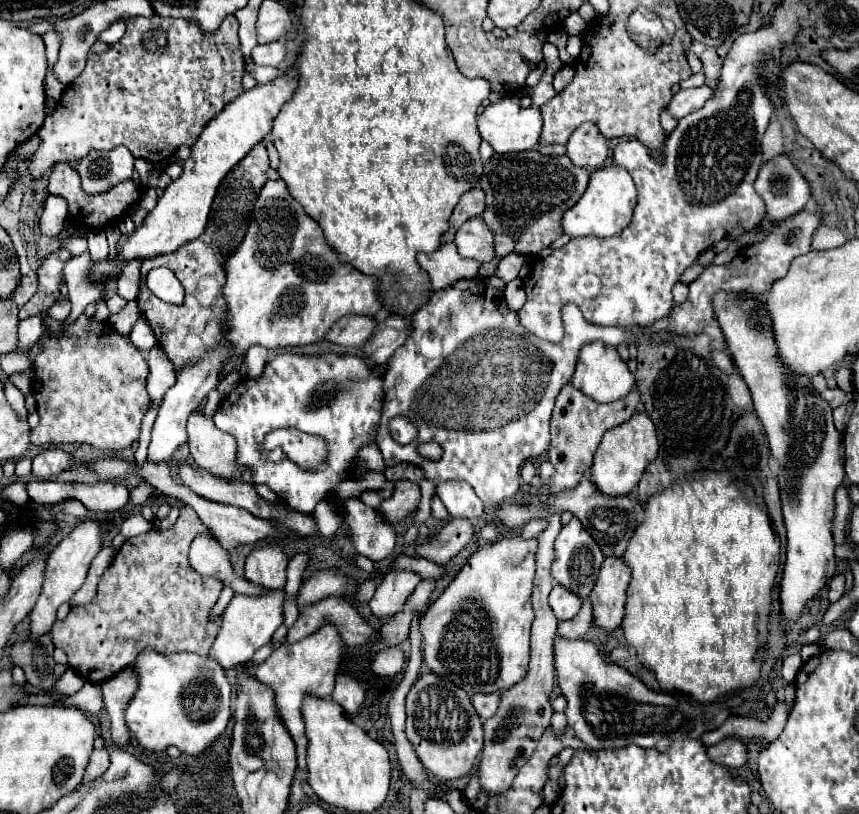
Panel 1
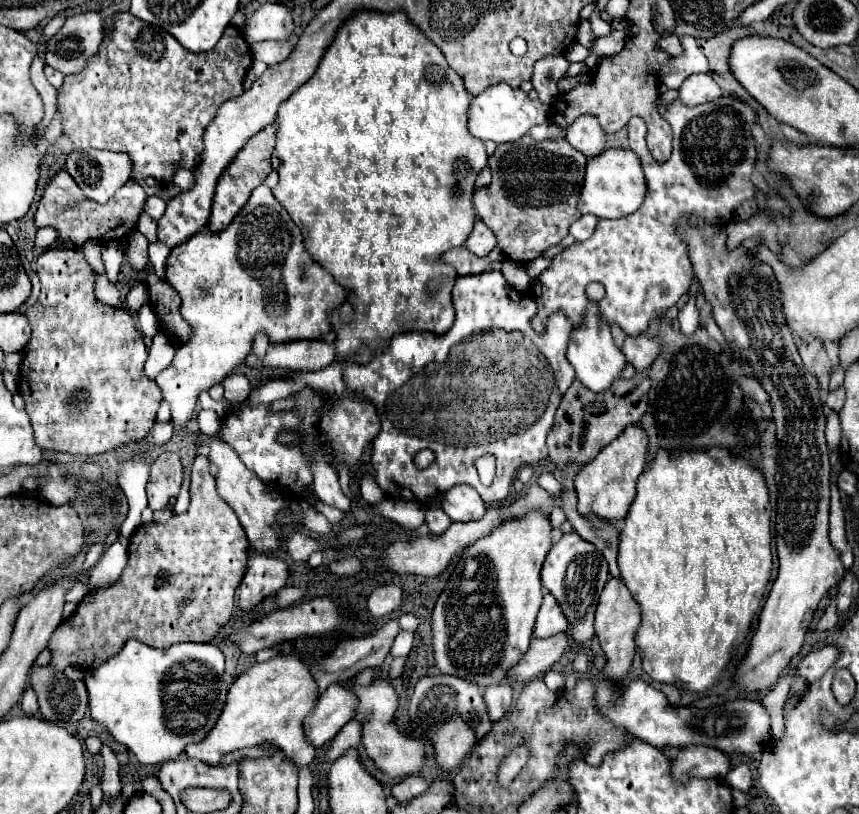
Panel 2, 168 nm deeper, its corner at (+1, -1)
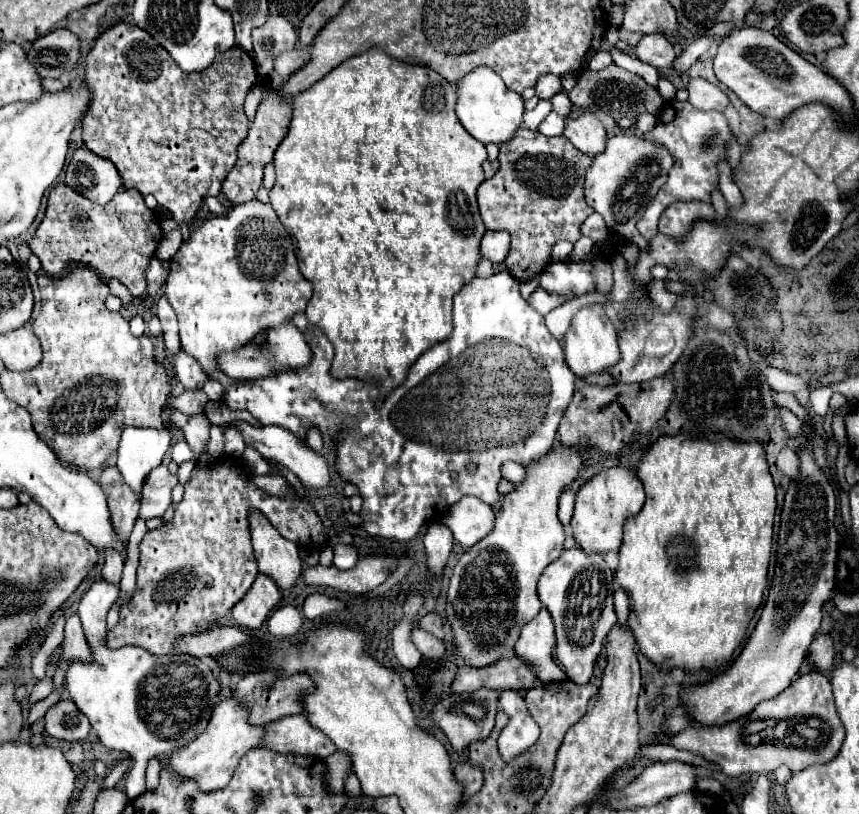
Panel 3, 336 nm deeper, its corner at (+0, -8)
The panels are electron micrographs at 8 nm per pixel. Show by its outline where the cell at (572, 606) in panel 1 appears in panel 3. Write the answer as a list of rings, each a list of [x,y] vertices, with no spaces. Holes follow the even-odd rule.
[[[543,607],[535,619],[525,623],[515,643],[515,655],[519,659],[525,659],[525,665],[531,667],[531,671],[541,683],[557,683],[565,681],[567,675],[553,661],[551,655],[553,649],[555,649],[555,627],[549,611],[545,611]]]

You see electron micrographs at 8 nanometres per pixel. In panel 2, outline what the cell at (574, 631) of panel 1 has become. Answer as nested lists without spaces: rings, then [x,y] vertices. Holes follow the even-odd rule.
[[[560,632],[560,634],[544,638],[544,640],[534,638],[530,642],[530,648],[524,654],[524,658],[508,672],[508,676],[518,682],[534,680],[536,676],[546,672],[548,666],[552,666],[560,660],[568,642],[570,642],[570,636],[566,632]]]

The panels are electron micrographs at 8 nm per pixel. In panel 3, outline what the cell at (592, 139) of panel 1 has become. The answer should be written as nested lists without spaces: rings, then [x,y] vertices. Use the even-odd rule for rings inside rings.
[[[585,111],[581,115],[575,115],[575,117],[567,119],[563,135],[581,153],[585,153],[589,157],[595,157],[597,153],[605,151],[605,141],[607,141],[605,127],[603,127],[603,123],[599,121],[599,117],[595,113]]]

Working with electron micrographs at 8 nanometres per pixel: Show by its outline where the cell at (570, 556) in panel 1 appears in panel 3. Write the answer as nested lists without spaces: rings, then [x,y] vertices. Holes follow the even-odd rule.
[[[573,547],[561,553],[539,579],[539,599],[555,625],[555,659],[573,683],[589,683],[607,633],[617,623],[613,611],[613,571],[603,557],[587,555]]]

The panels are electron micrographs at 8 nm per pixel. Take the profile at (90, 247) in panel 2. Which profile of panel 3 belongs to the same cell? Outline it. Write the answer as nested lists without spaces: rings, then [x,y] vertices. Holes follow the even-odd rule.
[[[113,279],[113,281],[109,281],[107,285],[109,285],[111,293],[113,293],[113,295],[117,295],[117,297],[123,301],[123,307],[129,307],[129,305],[133,303],[133,297],[129,295],[129,291],[127,291],[127,287],[125,287],[123,283],[119,283],[117,279]]]

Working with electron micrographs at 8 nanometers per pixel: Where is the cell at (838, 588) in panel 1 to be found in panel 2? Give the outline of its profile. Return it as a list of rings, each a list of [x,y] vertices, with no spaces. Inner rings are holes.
[[[836,595],[831,598],[830,604],[826,609],[825,613],[821,617],[820,621],[816,625],[817,631],[824,631],[830,630],[836,627],[838,622],[838,615],[836,612],[836,605],[835,605]]]

